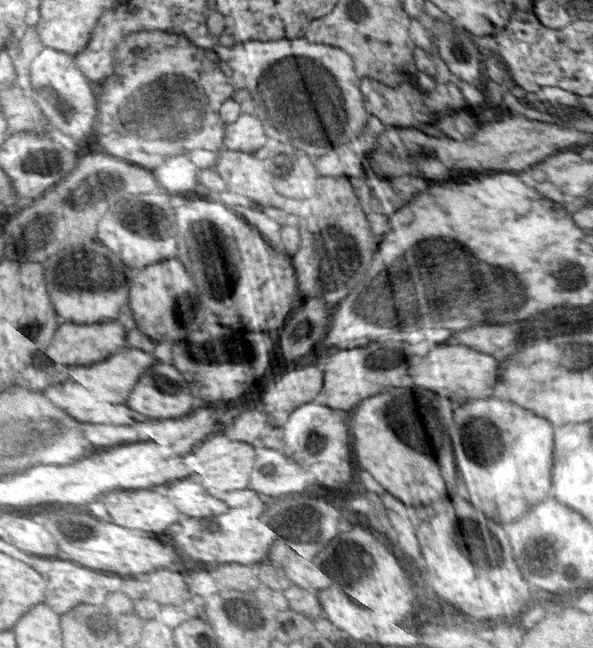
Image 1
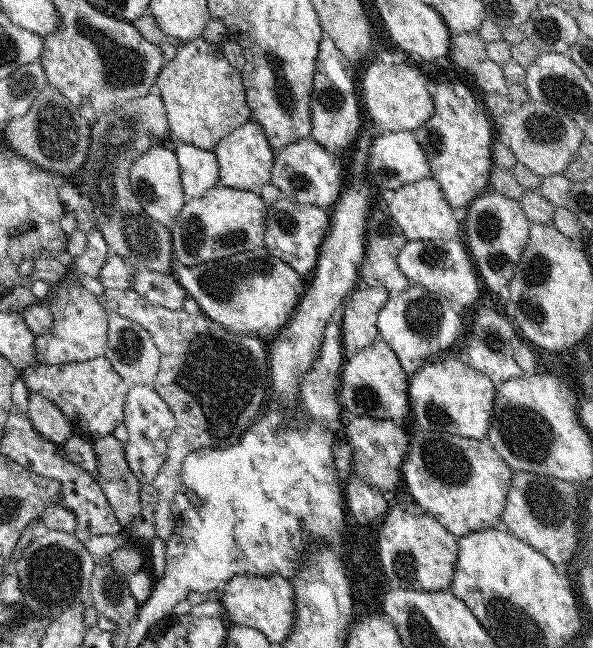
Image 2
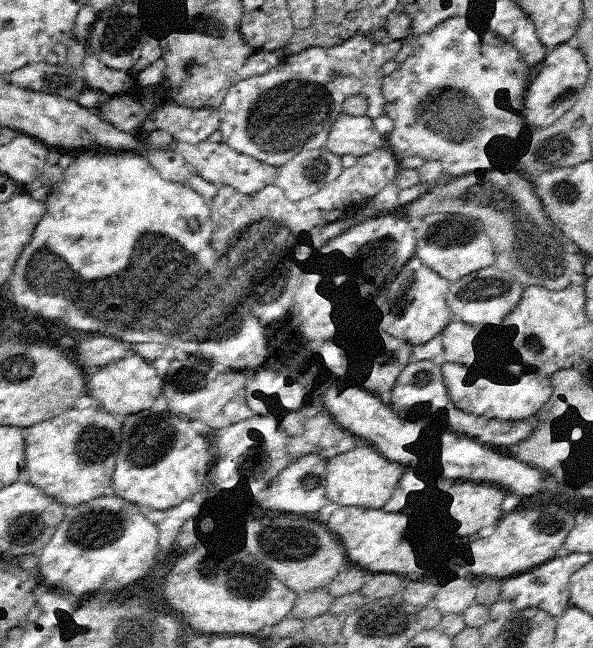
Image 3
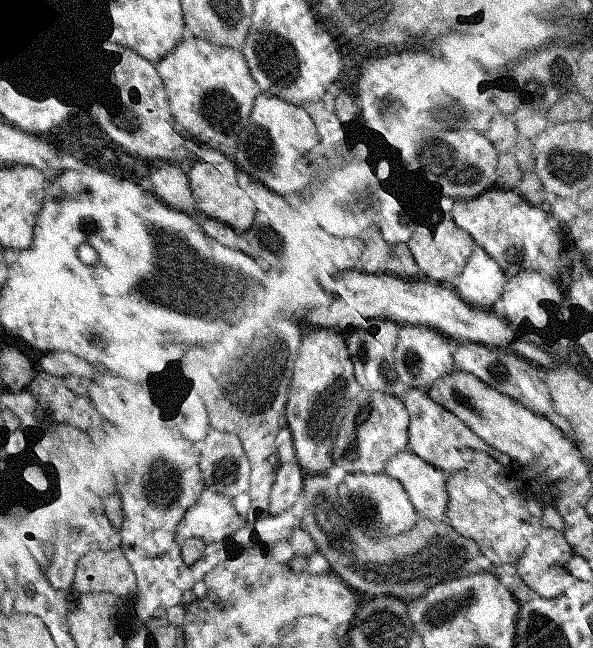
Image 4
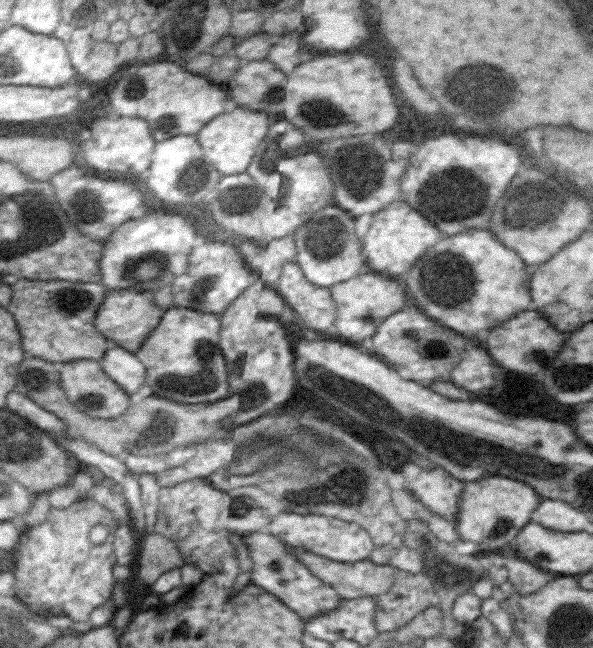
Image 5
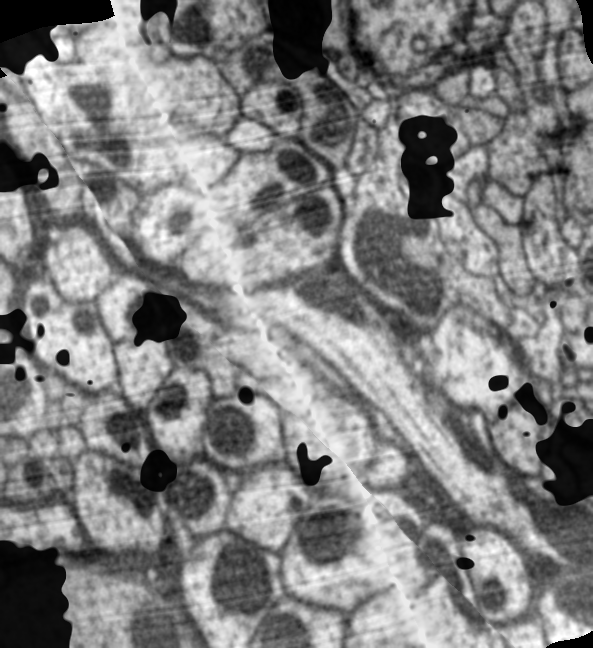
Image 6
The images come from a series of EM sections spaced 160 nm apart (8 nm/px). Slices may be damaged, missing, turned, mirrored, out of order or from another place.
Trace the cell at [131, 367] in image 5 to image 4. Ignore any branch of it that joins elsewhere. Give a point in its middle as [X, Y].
[423, 484]

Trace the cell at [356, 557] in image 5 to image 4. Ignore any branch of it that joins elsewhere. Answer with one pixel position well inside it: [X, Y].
[118, 400]

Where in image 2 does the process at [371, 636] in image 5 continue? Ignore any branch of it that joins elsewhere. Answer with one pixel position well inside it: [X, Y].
[93, 515]

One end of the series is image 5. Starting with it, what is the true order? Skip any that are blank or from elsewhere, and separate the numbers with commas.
5, 6, 2, 4, 3, 1

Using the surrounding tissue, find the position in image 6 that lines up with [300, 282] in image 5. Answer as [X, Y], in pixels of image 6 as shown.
[238, 347]

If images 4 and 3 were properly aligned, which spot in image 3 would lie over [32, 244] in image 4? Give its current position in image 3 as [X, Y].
[60, 206]

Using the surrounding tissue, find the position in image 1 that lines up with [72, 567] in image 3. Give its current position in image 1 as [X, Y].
[487, 584]

